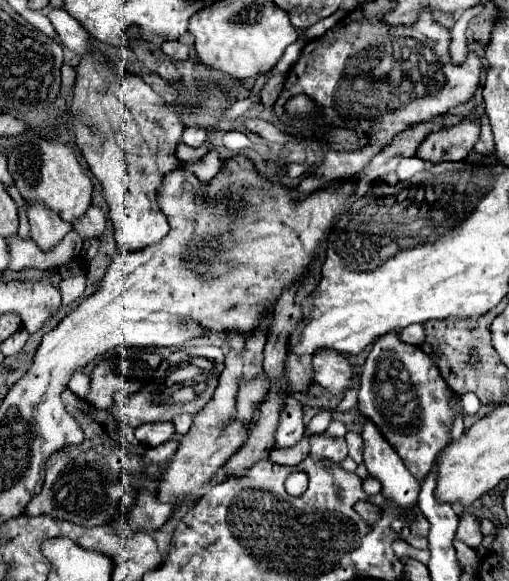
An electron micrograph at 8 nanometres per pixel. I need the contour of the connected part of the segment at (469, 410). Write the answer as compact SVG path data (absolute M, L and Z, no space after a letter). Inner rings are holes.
M464 394L462 396L462 406L464 406L466 414L476 414L482 404L480 404L480 398L476 394Z

